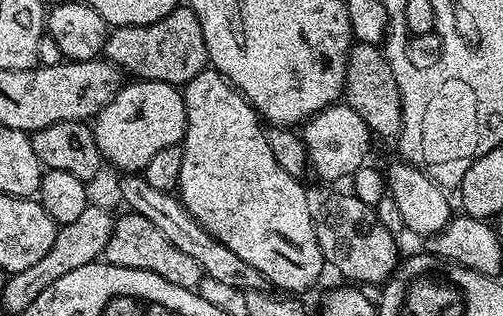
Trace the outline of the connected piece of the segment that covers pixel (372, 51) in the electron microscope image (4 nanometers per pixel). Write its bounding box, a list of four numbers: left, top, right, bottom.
[343,43,403,137]

